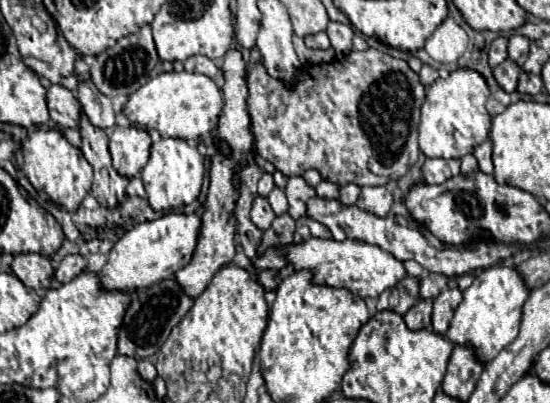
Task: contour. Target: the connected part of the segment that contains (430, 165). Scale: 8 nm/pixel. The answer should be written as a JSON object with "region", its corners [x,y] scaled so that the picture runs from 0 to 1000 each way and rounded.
{"region":[[[773,395],[765,429],[769,449],[780,459],[798,459],[835,429],[835,395]]]}

